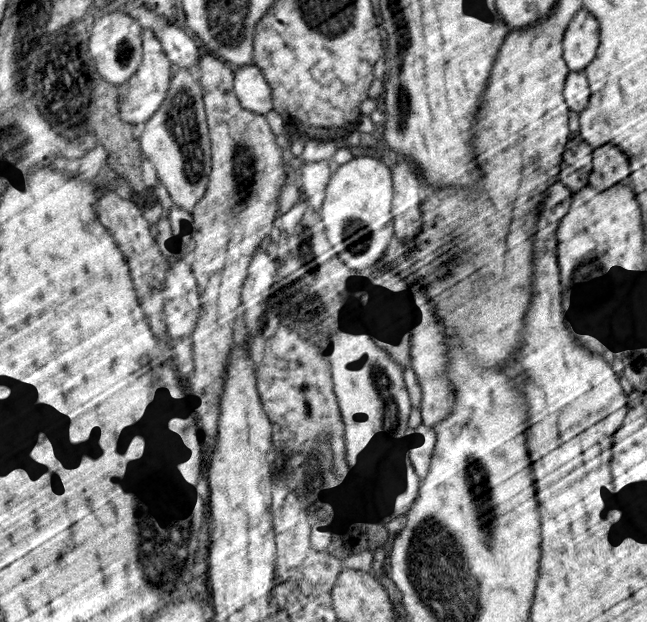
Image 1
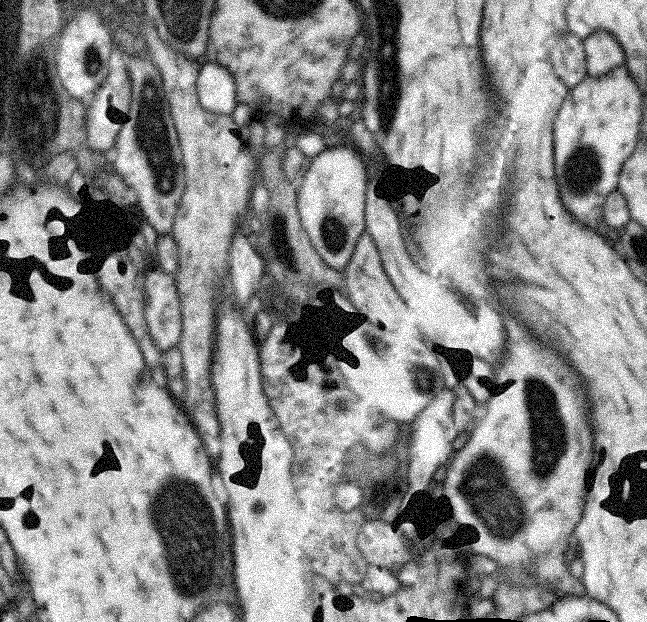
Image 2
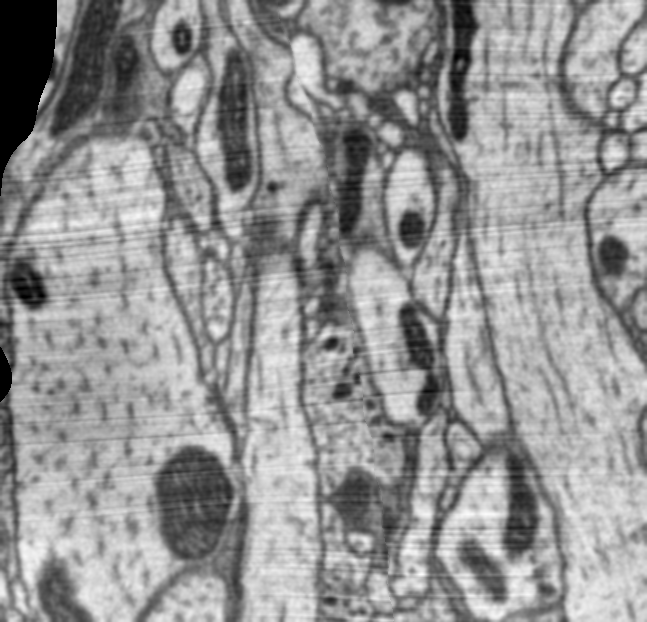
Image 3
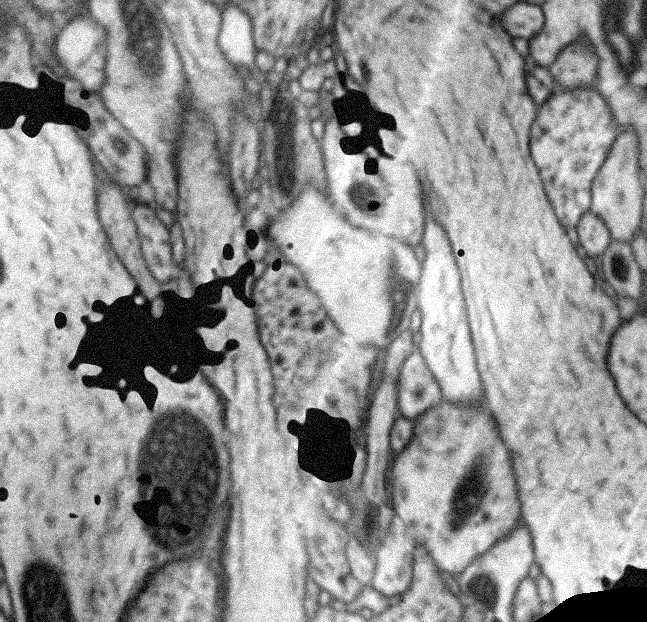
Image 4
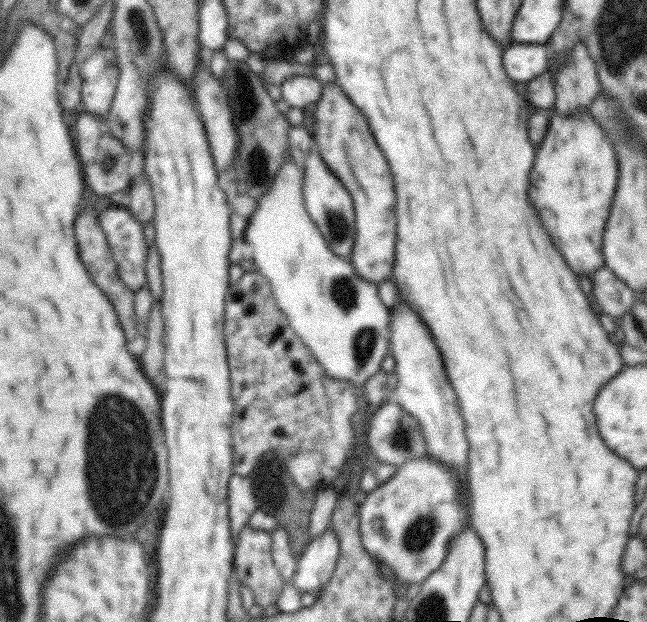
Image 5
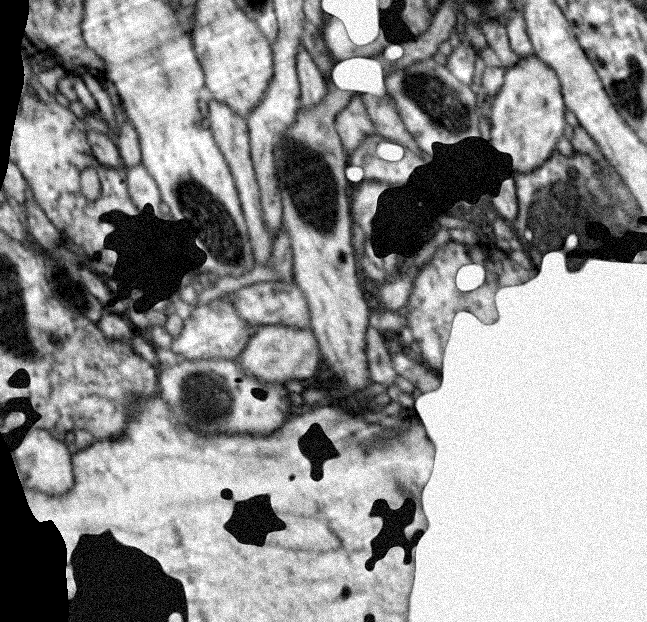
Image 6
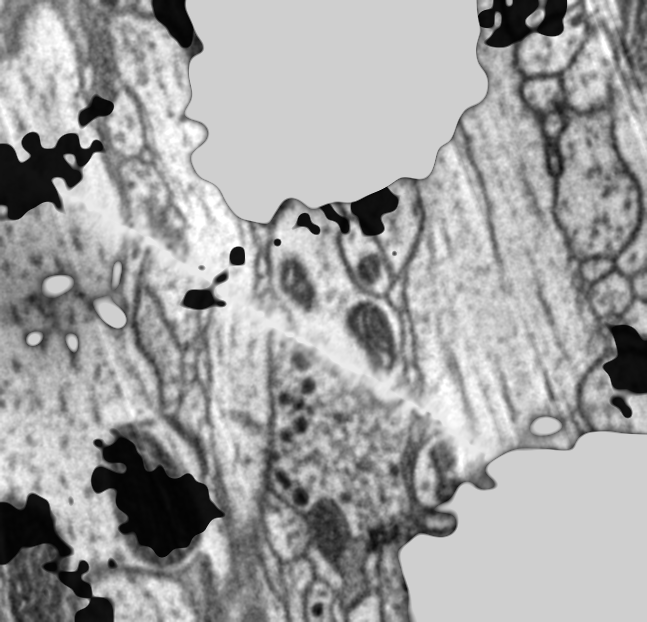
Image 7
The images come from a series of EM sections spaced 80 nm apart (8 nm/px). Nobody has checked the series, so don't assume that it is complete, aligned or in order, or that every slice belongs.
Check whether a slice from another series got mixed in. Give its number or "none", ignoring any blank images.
6

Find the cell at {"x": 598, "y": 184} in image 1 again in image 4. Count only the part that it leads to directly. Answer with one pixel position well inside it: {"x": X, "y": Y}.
{"x": 576, "y": 65}

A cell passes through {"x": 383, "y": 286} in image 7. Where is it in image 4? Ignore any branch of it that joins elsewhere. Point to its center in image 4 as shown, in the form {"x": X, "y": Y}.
{"x": 355, "y": 182}

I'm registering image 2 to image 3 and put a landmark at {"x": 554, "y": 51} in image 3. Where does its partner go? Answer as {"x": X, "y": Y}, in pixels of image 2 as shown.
{"x": 477, "y": 17}

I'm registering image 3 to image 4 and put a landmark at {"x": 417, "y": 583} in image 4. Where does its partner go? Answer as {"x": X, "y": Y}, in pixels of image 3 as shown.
{"x": 428, "y": 587}

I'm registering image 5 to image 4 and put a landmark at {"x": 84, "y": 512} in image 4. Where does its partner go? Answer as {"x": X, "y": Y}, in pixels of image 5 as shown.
{"x": 37, "y": 477}

